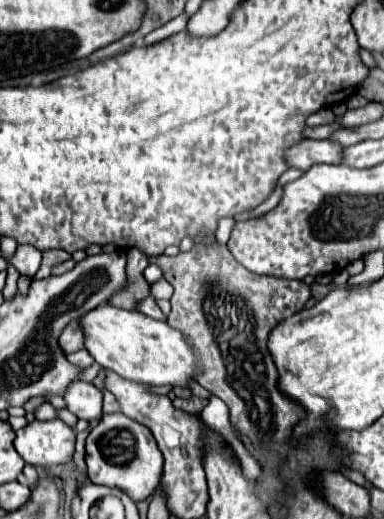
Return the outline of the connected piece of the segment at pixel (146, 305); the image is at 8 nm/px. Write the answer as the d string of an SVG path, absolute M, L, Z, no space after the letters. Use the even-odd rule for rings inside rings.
M149 295L147 299L143 299L141 303L137 303L137 311L145 313L145 315L149 315L149 317L153 317L153 319L163 319L163 321L165 321L163 311L157 307L157 303L155 303L155 299L153 299L151 295Z

